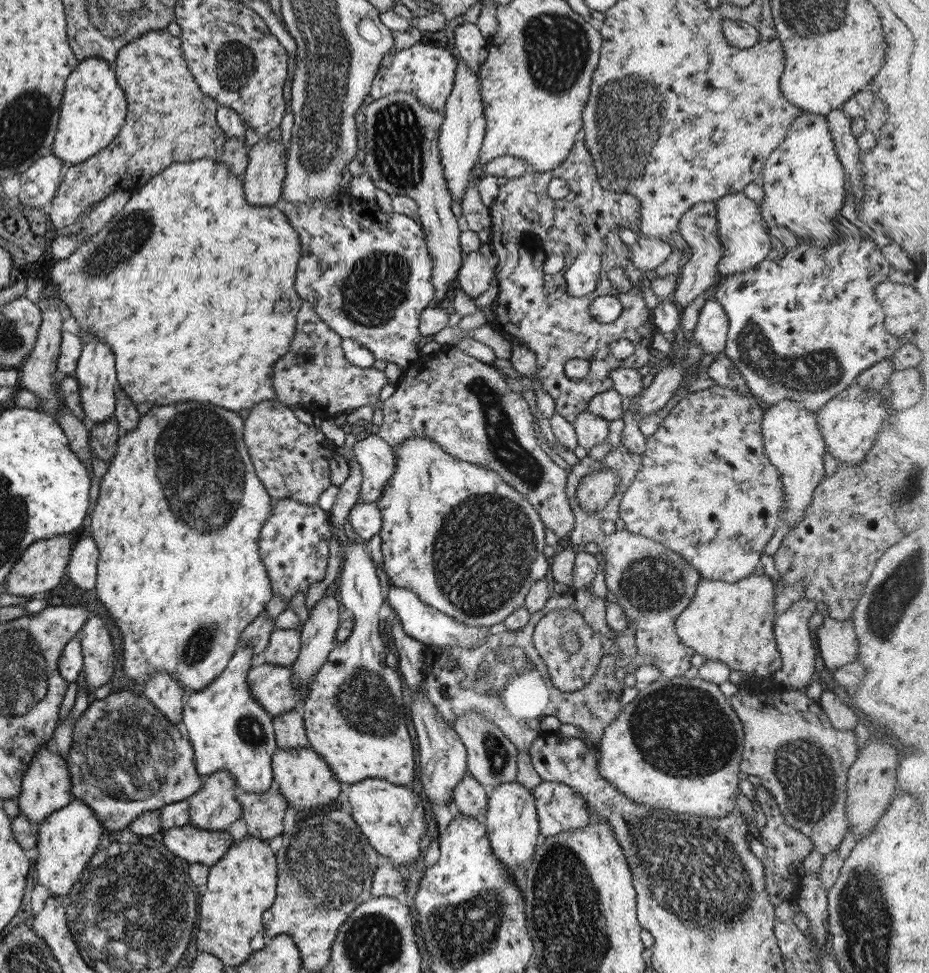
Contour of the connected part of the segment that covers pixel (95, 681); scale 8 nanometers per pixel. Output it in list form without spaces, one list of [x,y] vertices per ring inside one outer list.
[[[93,616],[76,632],[82,654],[82,672],[87,688],[97,688],[109,682],[115,666],[115,652],[109,630],[103,618]]]

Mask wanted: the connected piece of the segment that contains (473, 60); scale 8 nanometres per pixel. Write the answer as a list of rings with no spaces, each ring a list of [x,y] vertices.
[[[461,22],[454,30],[454,50],[471,72],[477,72],[487,54],[487,38],[481,36],[475,23]]]

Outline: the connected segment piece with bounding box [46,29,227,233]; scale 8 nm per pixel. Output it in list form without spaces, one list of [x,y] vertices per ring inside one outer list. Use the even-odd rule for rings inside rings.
[[[165,29],[144,32],[118,50],[113,71],[125,95],[126,115],[123,124],[109,145],[83,160],[81,164],[67,168],[46,213],[49,228],[53,233],[73,224],[89,204],[103,200],[117,190],[132,193],[171,163],[188,163],[202,158],[216,163],[222,160],[222,146],[227,139],[216,123],[218,104],[215,99],[200,91],[193,75],[188,71],[178,37],[172,36]]]

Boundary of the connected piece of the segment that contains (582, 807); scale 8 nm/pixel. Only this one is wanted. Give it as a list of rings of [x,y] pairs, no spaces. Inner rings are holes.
[[[541,781],[532,788],[538,832],[545,838],[589,824],[587,805],[565,783]]]

